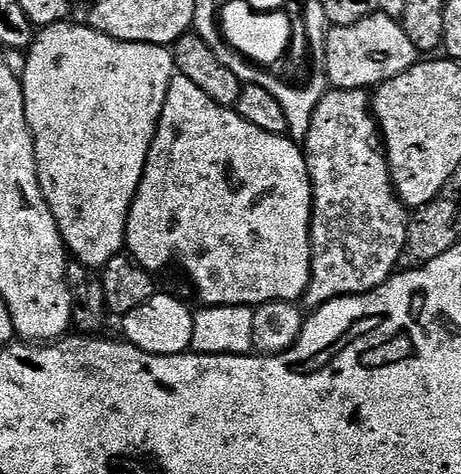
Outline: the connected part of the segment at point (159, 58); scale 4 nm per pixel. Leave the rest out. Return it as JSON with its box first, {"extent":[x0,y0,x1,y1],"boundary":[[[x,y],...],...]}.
{"extent":[22,23,176,271],"boundary":[[[61,23],[51,25],[39,30],[32,38],[32,46],[27,49],[26,71],[22,78],[24,87],[24,106],[26,107],[26,119],[34,139],[34,151],[36,152],[36,170],[42,187],[42,195],[58,223],[58,231],[62,235],[67,252],[75,260],[81,261],[89,269],[96,271],[110,259],[121,256],[125,252],[124,236],[126,235],[126,223],[130,215],[130,207],[134,195],[140,186],[140,180],[146,167],[148,152],[152,146],[152,140],[156,134],[156,128],[162,115],[162,107],[166,103],[168,88],[176,73],[176,60],[172,57],[171,48],[150,43],[134,43],[133,41],[119,41],[102,31],[93,29],[91,24],[72,25],[73,23]]]}

